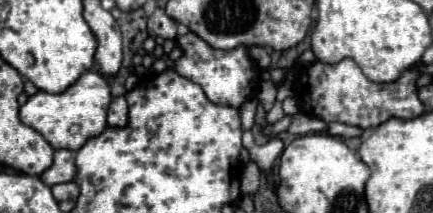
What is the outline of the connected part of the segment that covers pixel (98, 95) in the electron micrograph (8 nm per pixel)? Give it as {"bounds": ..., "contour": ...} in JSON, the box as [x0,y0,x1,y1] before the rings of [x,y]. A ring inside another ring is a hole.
{"bounds":[19,70,111,150],"contour":[[[89,70],[61,94],[49,94],[39,90],[19,108],[19,118],[25,126],[43,134],[43,138],[53,148],[79,150],[87,140],[99,136],[107,128],[105,116],[109,102],[111,102],[111,90],[107,80],[95,70]]]}

